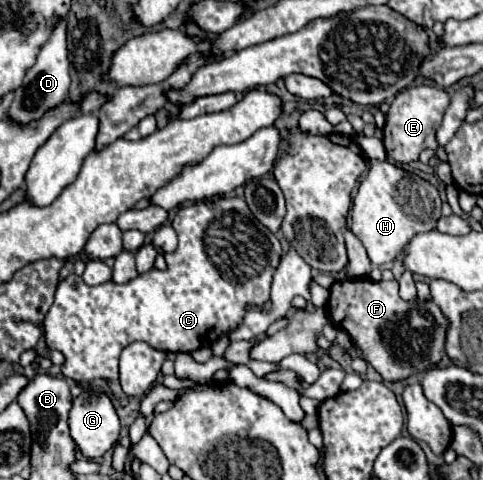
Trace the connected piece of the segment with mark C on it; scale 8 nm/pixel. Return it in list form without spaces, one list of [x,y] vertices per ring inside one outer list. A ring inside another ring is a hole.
[[[209,199],[199,201],[189,207],[181,207],[171,221],[173,229],[179,237],[179,247],[175,253],[165,255],[167,271],[147,271],[133,281],[117,285],[113,281],[101,285],[87,285],[75,273],[69,273],[55,291],[55,303],[51,305],[45,321],[43,333],[49,349],[57,349],[65,355],[65,363],[61,367],[63,375],[73,381],[93,381],[93,379],[109,379],[115,381],[119,377],[119,355],[121,351],[135,343],[145,341],[151,347],[173,351],[173,353],[191,353],[199,347],[211,347],[221,335],[229,333],[237,327],[245,315],[245,305],[255,303],[263,305],[269,299],[269,287],[273,273],[279,265],[281,243],[265,225],[261,225],[249,211],[243,199]],[[207,251],[225,251],[225,275],[221,275],[219,267],[223,263],[213,263]]]

